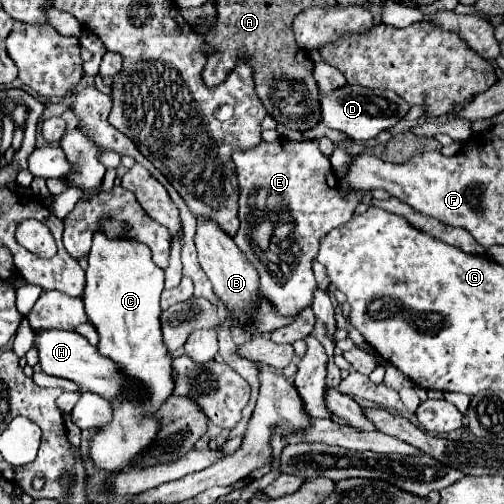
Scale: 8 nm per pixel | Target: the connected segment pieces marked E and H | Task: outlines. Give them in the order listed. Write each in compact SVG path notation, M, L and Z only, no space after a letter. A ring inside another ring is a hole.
M279 137L273 143L261 141L257 149L235 151L233 161L237 165L237 181L239 181L239 221L241 227L235 235L235 243L253 263L259 273L261 293L275 305L281 315L295 315L313 301L313 289L317 281L313 277L313 261L319 251L319 243L325 233L345 225L359 203L359 195L343 199L337 187L337 175L329 163L329 159L319 151L317 141L303 139L293 141L287 137Z
M43 329L35 335L33 347L39 351L39 365L47 375L63 377L79 385L79 389L87 389L97 393L109 401L117 397L121 389L125 389L125 375L119 373L117 365L113 365L107 357L101 357L97 349L79 333L75 331L57 331L57 329Z

